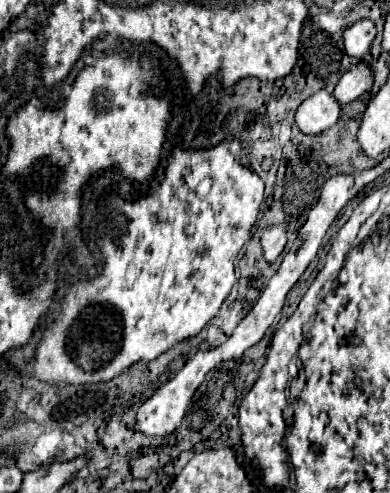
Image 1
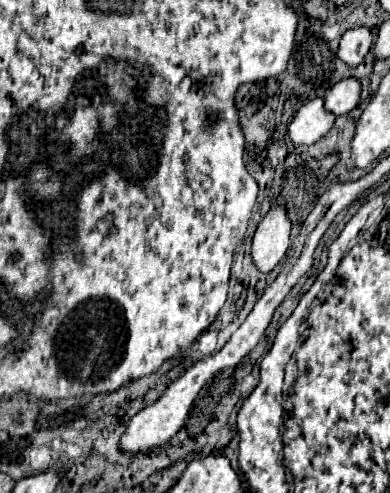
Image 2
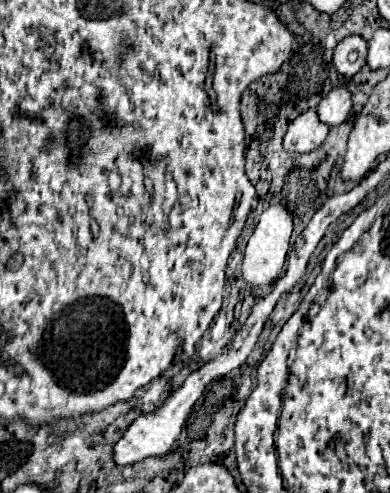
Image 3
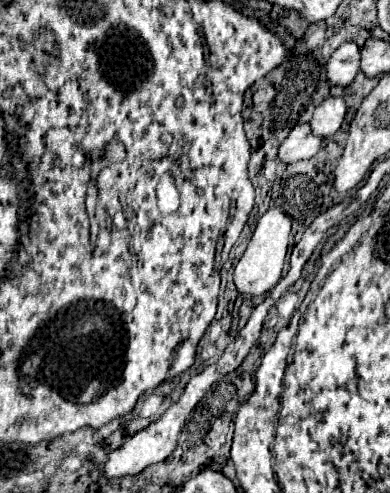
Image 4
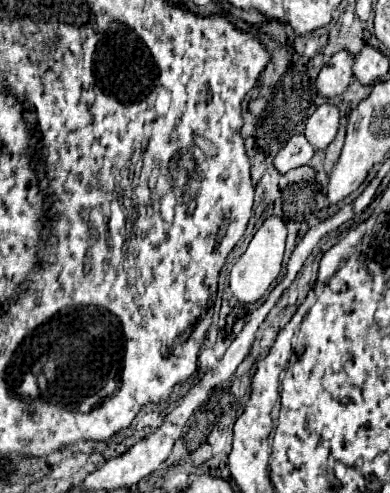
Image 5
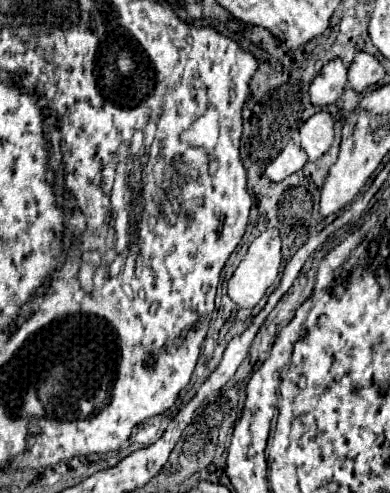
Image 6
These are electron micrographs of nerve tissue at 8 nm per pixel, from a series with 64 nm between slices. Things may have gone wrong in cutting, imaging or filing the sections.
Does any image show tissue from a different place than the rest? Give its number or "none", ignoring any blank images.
none

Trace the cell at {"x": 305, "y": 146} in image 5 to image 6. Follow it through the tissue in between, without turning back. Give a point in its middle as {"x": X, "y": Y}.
{"x": 291, "y": 161}

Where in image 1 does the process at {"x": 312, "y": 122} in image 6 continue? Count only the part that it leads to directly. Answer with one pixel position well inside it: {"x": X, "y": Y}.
{"x": 350, "y": 88}

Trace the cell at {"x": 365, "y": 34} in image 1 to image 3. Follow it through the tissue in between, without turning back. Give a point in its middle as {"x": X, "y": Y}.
{"x": 349, "y": 58}

